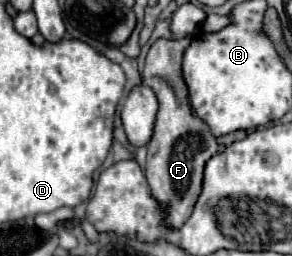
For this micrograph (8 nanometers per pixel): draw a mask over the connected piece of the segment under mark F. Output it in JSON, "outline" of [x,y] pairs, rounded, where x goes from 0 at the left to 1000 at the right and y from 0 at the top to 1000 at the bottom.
{"outline":[[[654,141],[545,148],[517,172],[503,227],[497,227],[497,258],[490,258],[490,320],[524,344],[524,359],[538,367],[538,391],[545,391],[531,508],[524,508],[517,555],[503,563],[503,711],[510,711],[510,734],[531,766],[531,781],[572,805],[572,828],[579,828],[572,875],[592,883],[592,891],[627,883],[634,859],[654,844],[661,797],[675,789],[675,766],[688,750],[695,648],[743,594],[743,570],[750,570],[743,539],[723,523],[723,500],[682,453],[661,445],[661,422],[654,422],[654,398],[647,398],[647,352],[640,352],[627,289],[620,289],[620,227],[627,227],[627,203],[647,172],[654,172]]]}

